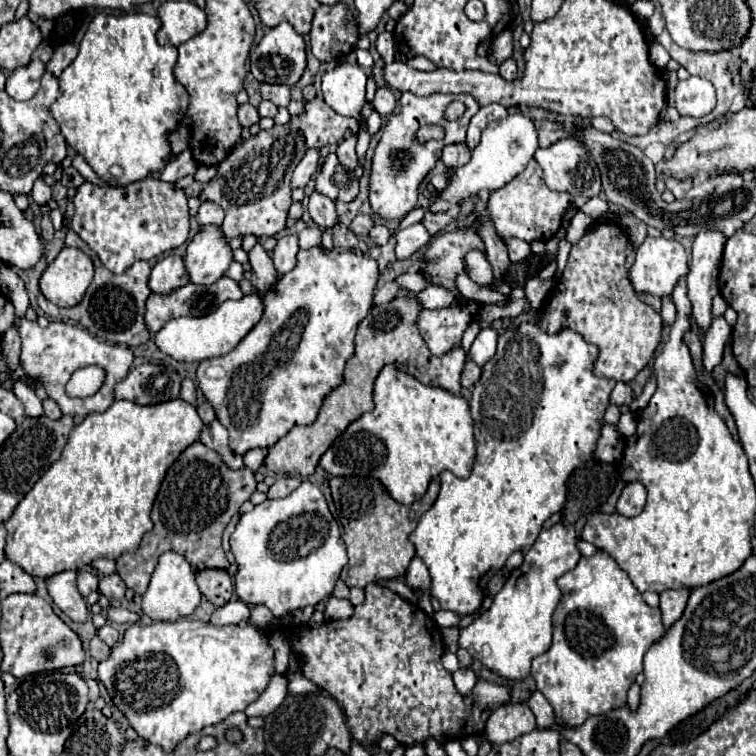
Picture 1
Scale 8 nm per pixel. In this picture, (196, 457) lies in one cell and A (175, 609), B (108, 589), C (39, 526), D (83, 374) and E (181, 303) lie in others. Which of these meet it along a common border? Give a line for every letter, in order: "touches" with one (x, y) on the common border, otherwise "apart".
A: touches (158, 561)
B: touches (122, 579)
C: touches (154, 499)
D: apart
E: apart

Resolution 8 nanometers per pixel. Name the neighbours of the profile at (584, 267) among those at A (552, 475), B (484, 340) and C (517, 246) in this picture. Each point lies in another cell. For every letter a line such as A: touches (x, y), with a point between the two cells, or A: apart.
A: touches (585, 341)
B: apart
C: apart

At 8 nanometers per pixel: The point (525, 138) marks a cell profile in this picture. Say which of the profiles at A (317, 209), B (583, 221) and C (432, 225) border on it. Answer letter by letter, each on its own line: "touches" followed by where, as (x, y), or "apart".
A: apart
B: apart
C: touches (437, 212)

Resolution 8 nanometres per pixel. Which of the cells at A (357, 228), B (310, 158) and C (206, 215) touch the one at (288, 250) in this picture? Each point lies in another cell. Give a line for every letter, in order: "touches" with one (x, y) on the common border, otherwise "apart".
A: apart
B: apart
C: apart

